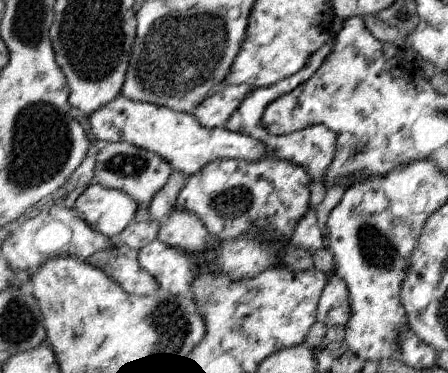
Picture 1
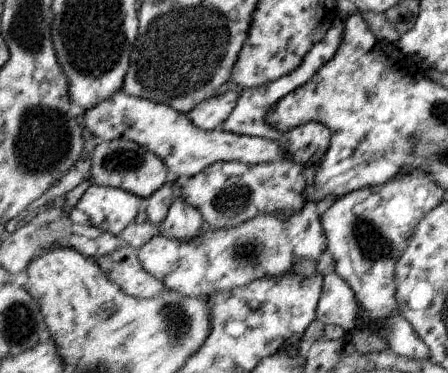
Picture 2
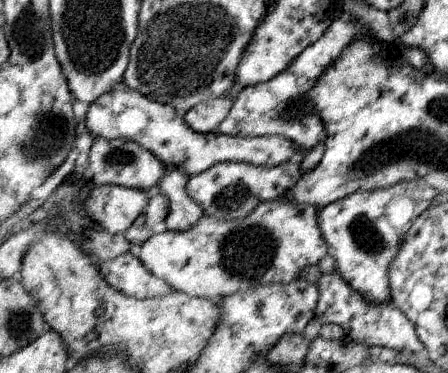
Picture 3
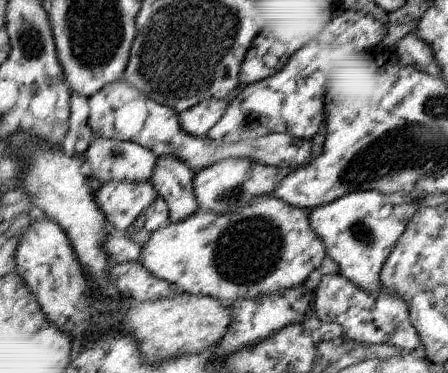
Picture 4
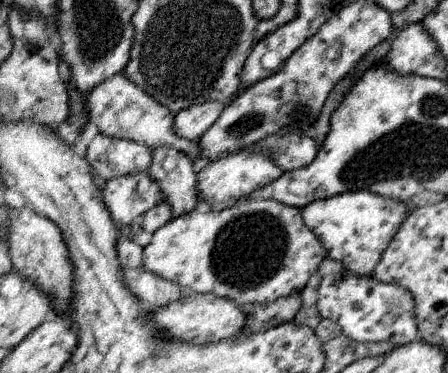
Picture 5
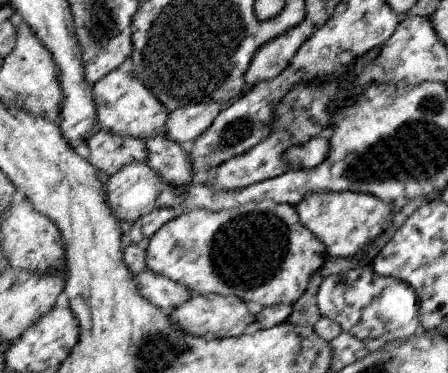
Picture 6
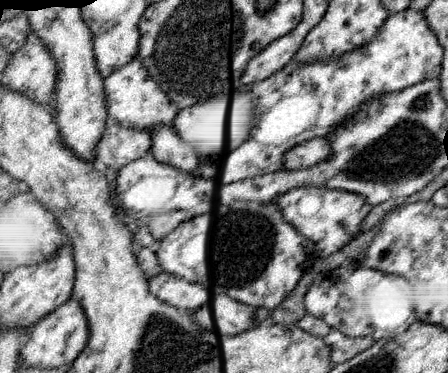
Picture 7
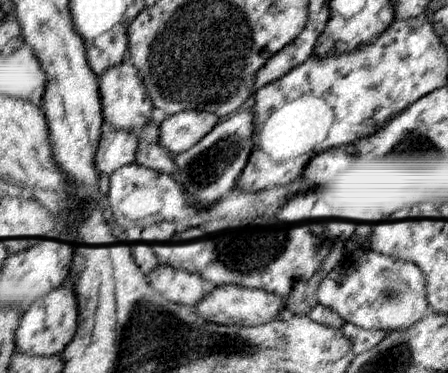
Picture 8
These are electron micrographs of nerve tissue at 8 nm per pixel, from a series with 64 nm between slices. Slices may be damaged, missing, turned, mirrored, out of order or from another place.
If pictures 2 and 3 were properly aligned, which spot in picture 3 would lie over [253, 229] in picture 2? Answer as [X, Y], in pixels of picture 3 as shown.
[253, 229]

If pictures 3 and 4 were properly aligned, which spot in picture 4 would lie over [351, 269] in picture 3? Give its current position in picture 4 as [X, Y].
[351, 269]

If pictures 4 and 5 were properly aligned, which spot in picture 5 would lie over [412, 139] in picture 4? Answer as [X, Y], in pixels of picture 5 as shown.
[412, 139]

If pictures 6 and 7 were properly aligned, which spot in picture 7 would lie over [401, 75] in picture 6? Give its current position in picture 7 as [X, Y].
[392, 75]

